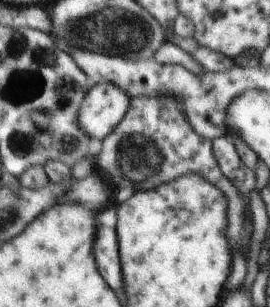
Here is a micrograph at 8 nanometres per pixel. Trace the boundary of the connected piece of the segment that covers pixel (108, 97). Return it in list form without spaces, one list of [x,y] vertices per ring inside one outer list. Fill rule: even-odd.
[[[114,82],[92,84],[80,106],[78,126],[91,140],[101,141],[120,124],[130,100],[130,94],[122,92]]]

